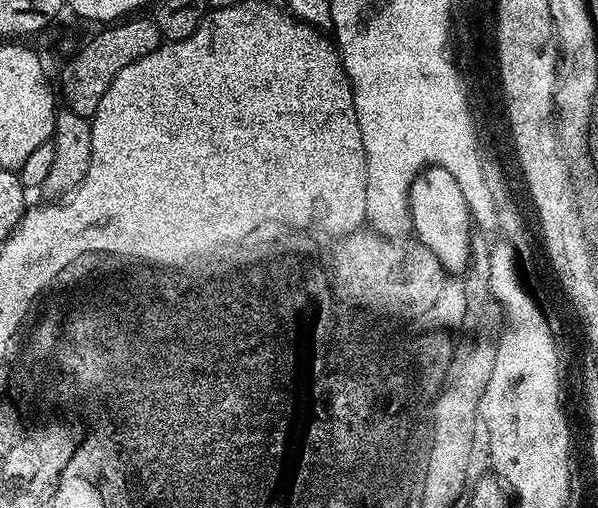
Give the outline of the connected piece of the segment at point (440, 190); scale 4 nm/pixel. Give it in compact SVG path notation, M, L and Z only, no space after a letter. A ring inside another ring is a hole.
M427 166L414 178L409 189L409 221L416 239L429 247L450 272L461 272L469 266L469 249L473 246L471 203L463 196L463 188L455 184L455 176L442 166Z

